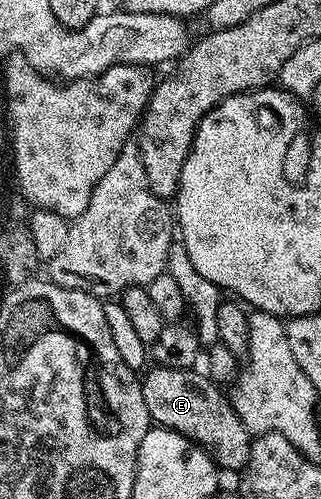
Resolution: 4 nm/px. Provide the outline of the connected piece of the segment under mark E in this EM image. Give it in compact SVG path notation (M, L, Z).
M153 365L141 379L143 405L147 405L149 418L156 426L178 431L192 443L198 443L222 472L237 473L247 465L253 439L239 413L235 413L230 396L221 391L224 390L208 374L197 369L167 369Z

